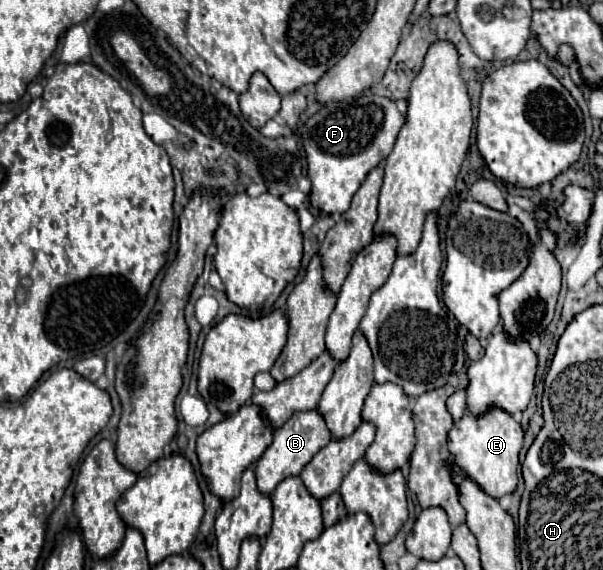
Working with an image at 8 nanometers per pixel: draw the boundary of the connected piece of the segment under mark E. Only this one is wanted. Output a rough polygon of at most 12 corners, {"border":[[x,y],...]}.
{"border":[[491,406],[449,430],[463,474],[493,498],[515,492],[521,424]]}

